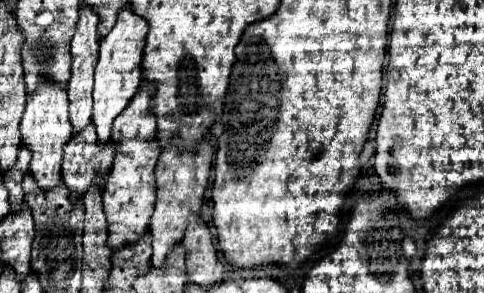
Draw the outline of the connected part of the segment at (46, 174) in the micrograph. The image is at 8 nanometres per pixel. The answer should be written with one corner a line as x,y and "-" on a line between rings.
42,80
38,90
28,96
26,112
20,122
20,134
22,134
22,146
32,150
30,160
30,174
36,180
40,190
52,190
60,184
60,164
66,142
72,138
72,126
68,120
68,96
66,88
58,86
56,82

